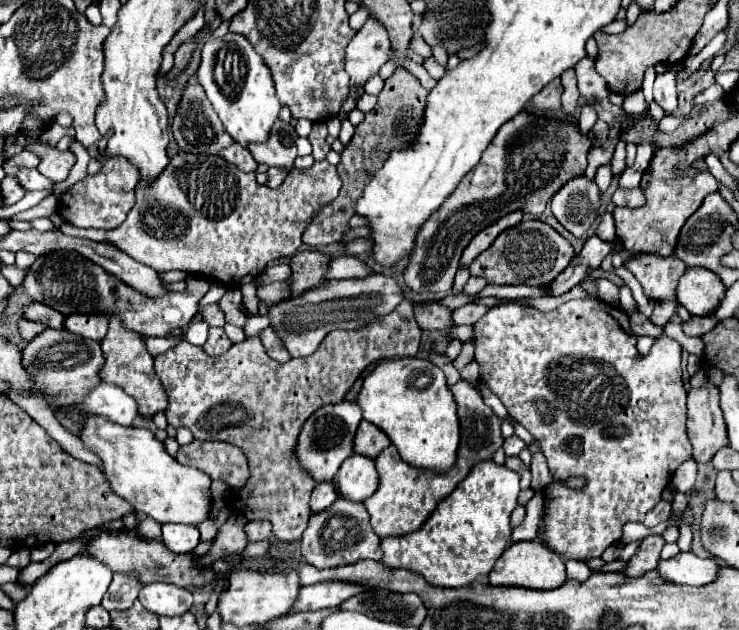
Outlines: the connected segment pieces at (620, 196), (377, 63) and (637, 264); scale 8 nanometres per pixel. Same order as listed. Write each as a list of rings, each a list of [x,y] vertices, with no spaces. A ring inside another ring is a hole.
[[[618,187],[616,193],[612,195],[612,203],[616,203],[618,207],[642,207],[646,203],[646,197],[642,193],[640,187],[634,187],[634,189],[622,189]]]
[[[370,17],[366,25],[356,33],[346,49],[346,71],[350,75],[350,99],[342,107],[342,111],[350,111],[356,105],[356,85],[364,85],[366,79],[378,73],[378,69],[390,59],[390,39],[386,37],[386,29]]]
[[[634,255],[626,259],[626,269],[638,277],[648,299],[666,301],[676,299],[676,285],[684,275],[686,265],[682,265],[678,257]]]

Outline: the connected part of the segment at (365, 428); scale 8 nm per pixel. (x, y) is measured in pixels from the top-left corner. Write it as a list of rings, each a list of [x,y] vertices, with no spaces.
[[[368,421],[360,423],[356,437],[354,437],[354,453],[376,459],[378,453],[386,449],[388,445],[390,445],[390,439],[376,425],[370,425]]]

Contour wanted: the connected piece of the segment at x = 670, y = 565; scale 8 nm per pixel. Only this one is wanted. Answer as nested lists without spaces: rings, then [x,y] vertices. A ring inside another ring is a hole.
[[[678,553],[668,561],[660,561],[656,571],[664,581],[676,585],[692,585],[702,587],[718,577],[720,565],[716,559],[700,559],[694,553]]]

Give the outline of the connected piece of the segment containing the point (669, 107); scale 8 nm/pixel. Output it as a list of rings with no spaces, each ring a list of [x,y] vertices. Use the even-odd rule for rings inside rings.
[[[682,65],[670,67],[670,71],[662,73],[654,81],[654,101],[666,111],[674,113],[678,107],[678,95],[676,95],[676,73],[682,69]]]

